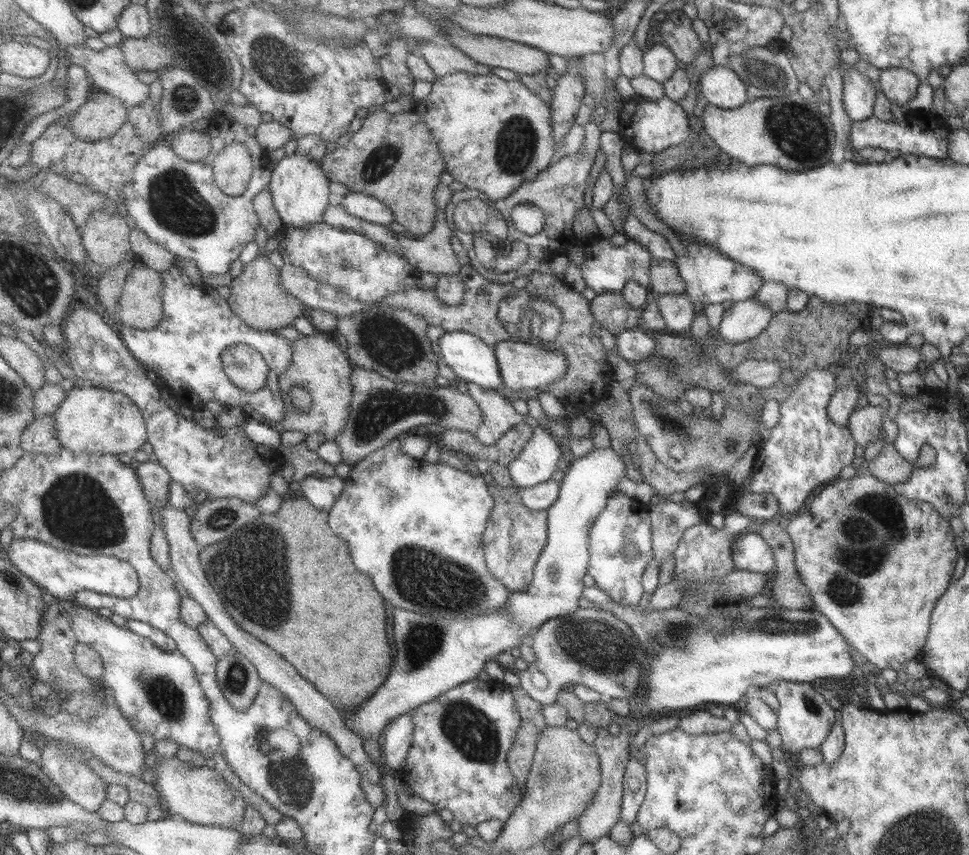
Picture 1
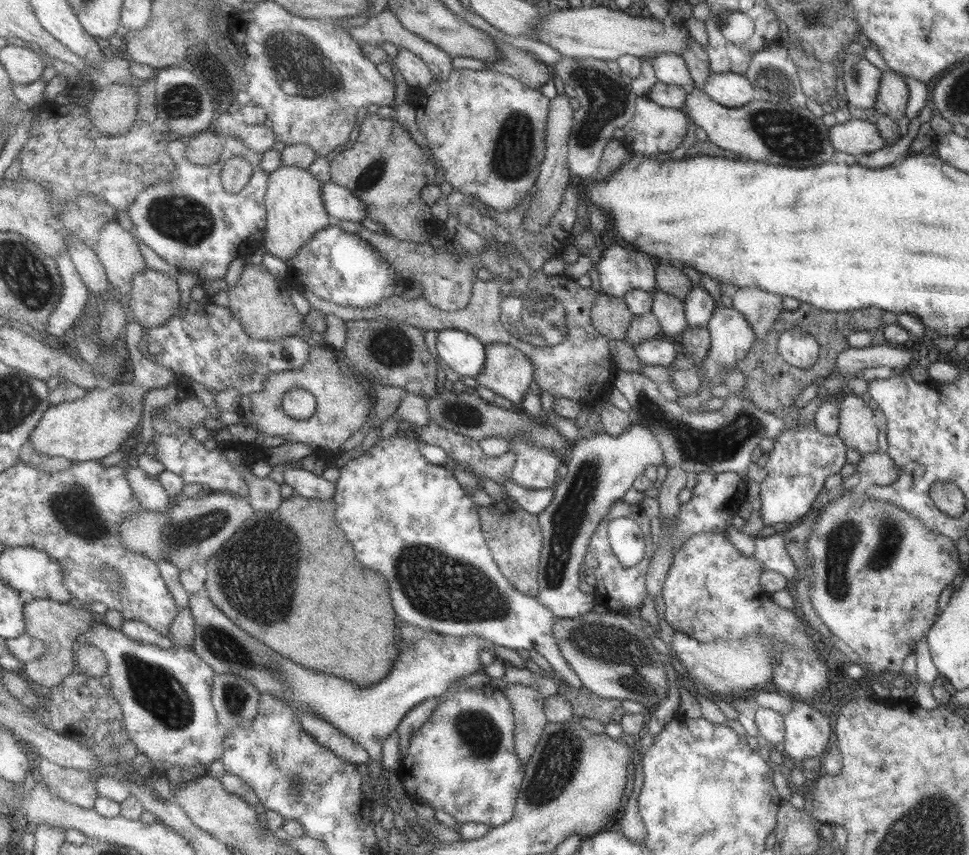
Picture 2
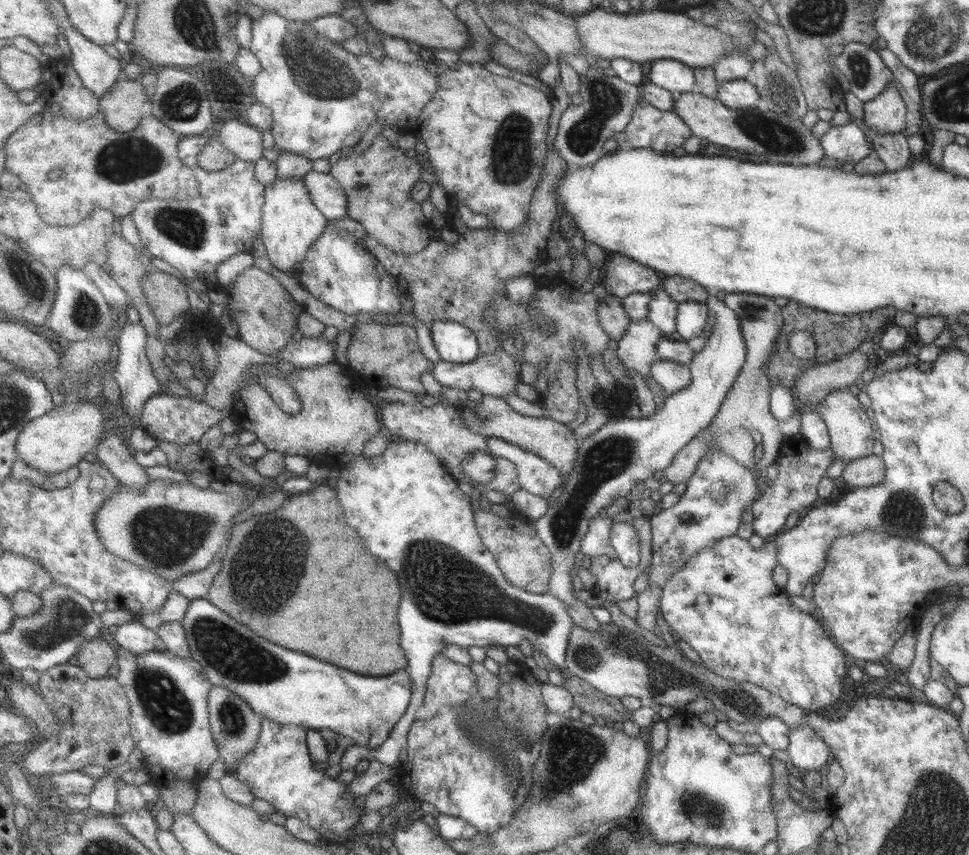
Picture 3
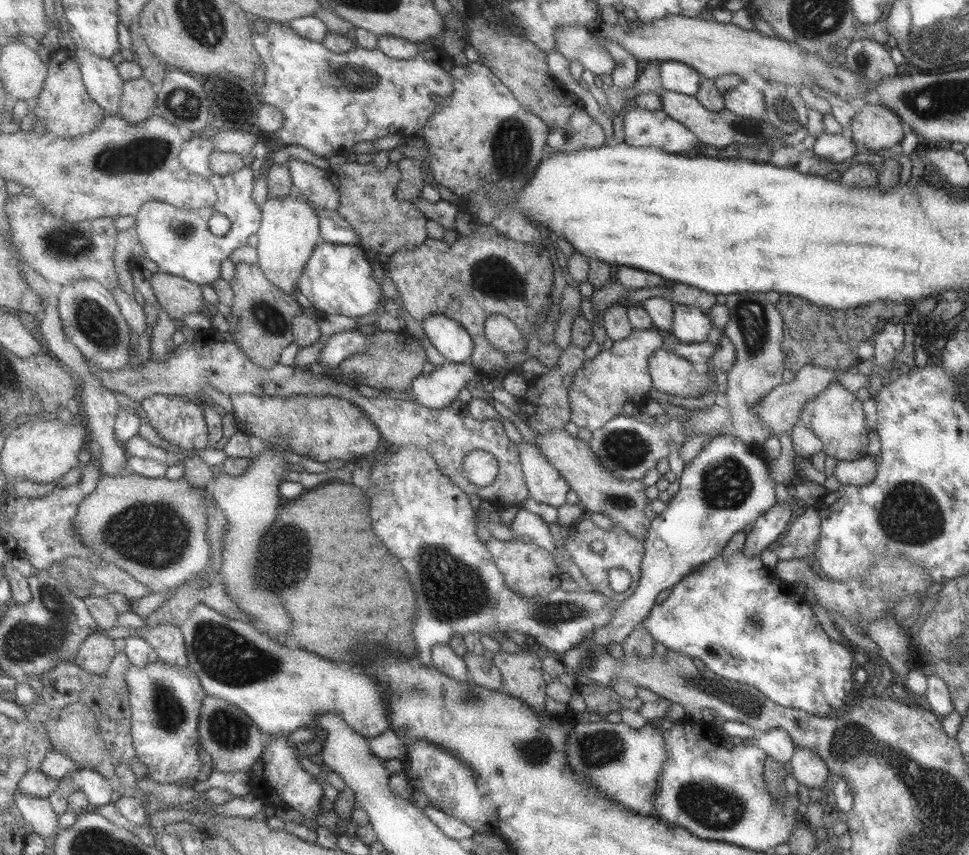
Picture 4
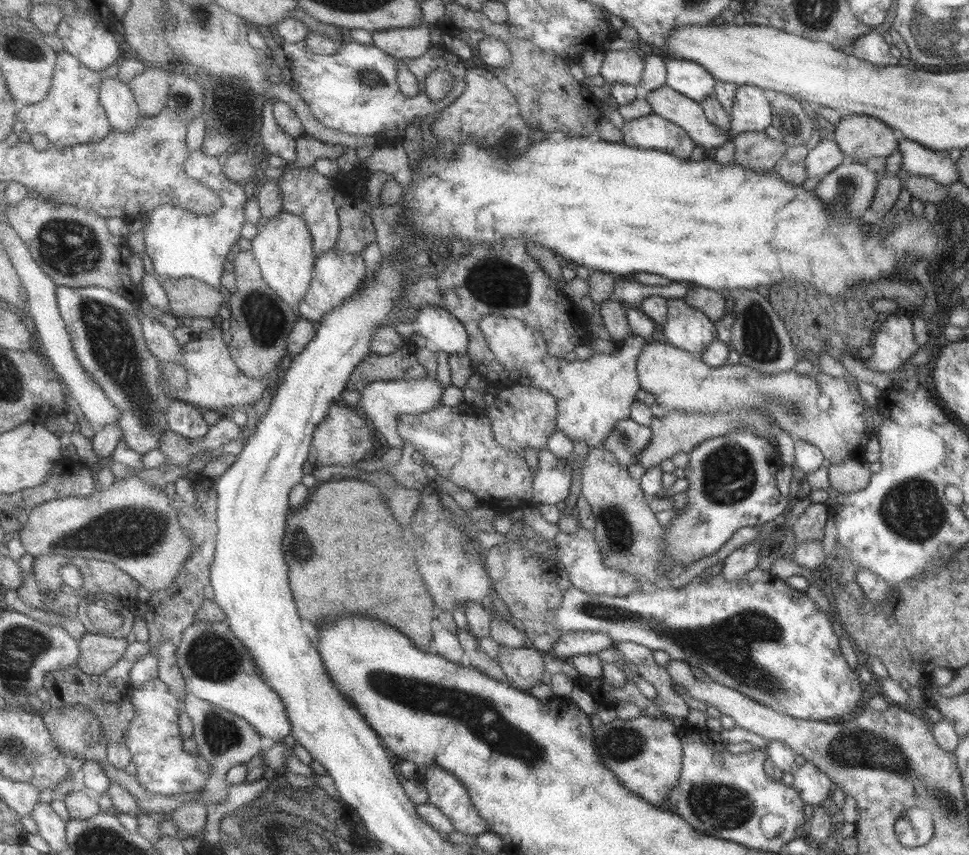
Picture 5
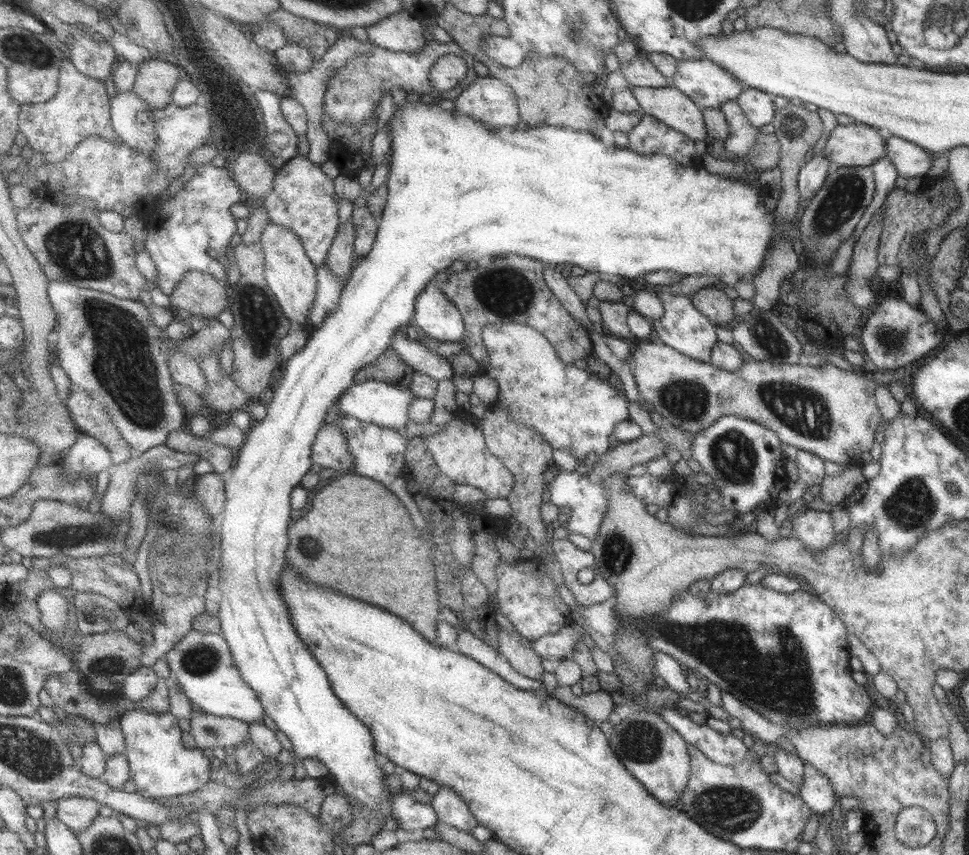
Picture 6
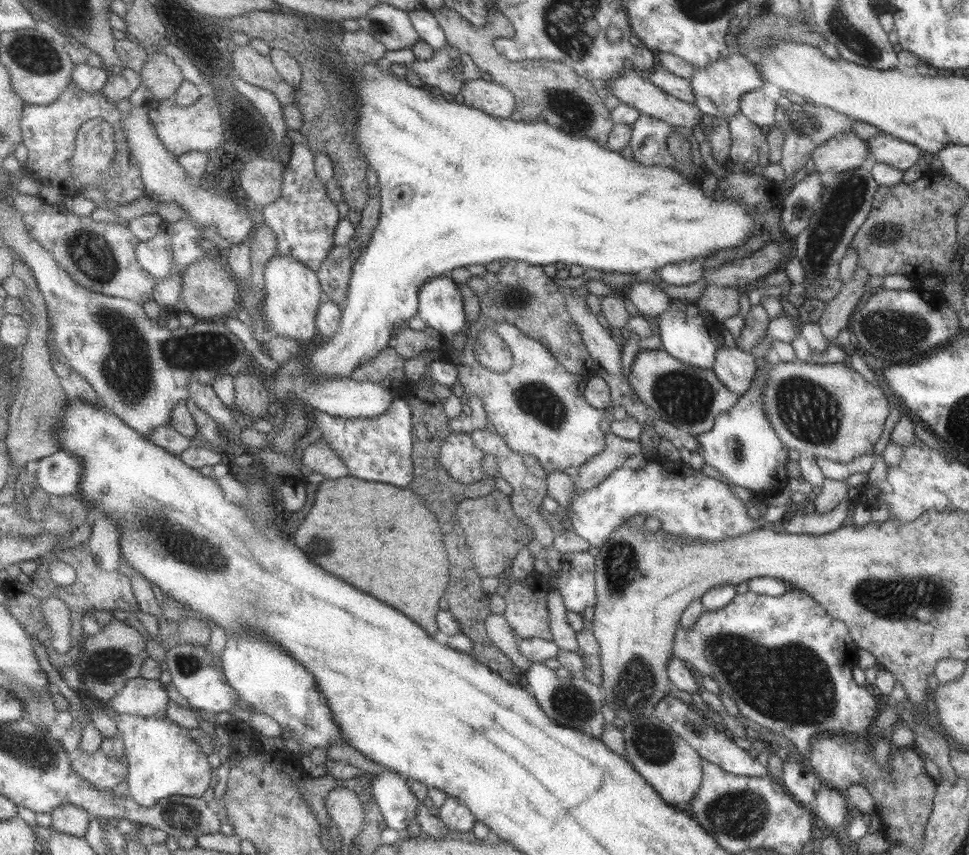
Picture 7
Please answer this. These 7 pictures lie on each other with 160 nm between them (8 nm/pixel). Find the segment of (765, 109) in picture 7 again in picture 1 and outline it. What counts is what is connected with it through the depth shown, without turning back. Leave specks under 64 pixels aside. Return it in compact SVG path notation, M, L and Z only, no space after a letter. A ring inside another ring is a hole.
M713 64L700 76L700 94L713 106L734 109L748 100L745 83L724 64Z

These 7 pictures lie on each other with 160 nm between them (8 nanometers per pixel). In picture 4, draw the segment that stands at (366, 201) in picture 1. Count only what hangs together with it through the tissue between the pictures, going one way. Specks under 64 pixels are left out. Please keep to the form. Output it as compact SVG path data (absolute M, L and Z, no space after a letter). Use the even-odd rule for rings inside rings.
M290 158L287 164L292 172L294 188L299 194L313 204L337 210L342 195L331 170L321 170L297 158Z

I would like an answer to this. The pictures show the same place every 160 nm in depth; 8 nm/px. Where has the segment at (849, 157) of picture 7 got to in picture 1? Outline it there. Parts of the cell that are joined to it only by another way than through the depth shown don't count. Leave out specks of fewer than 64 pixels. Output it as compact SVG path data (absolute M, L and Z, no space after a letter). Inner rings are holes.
M901 67L880 70L877 81L880 91L891 102L903 106L916 93L920 83L912 72Z

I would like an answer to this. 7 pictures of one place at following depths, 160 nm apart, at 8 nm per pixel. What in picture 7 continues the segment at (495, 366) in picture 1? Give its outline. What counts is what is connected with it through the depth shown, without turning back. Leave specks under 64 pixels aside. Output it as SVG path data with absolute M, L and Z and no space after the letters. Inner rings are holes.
M441 275L432 278L421 287L419 316L429 327L435 327L446 336L450 337L465 330L468 322L465 316L465 302L459 286L453 277Z

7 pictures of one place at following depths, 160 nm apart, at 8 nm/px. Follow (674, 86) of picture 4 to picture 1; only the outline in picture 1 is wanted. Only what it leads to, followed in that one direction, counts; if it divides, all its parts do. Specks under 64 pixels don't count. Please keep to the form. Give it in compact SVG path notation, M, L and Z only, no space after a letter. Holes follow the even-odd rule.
M663 40L651 44L642 55L643 74L655 82L665 82L678 68L675 55Z

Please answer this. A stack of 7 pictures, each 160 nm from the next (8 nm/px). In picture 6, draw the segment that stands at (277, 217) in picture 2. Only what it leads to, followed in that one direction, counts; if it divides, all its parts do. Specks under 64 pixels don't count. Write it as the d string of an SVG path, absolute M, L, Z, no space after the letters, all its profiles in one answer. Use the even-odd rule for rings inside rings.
M269 224L260 241L266 252L266 279L281 307L291 319L294 327L310 327L310 312L317 299L318 268L309 258L301 236L288 227Z

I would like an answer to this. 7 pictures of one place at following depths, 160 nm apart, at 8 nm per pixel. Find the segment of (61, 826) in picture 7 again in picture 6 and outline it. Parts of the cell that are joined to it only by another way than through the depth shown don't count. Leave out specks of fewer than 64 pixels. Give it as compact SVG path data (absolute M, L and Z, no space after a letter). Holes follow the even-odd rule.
M64 798L57 802L55 816L79 835L96 821L102 805L92 798Z

